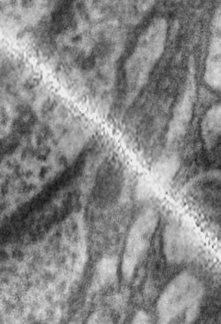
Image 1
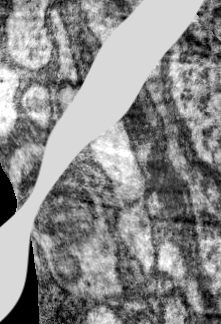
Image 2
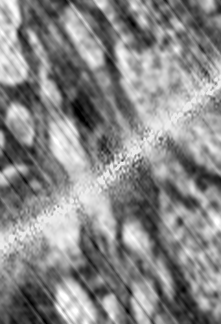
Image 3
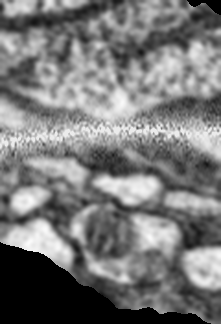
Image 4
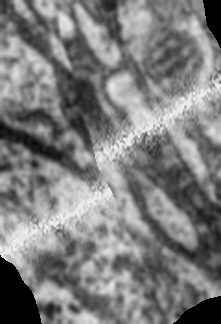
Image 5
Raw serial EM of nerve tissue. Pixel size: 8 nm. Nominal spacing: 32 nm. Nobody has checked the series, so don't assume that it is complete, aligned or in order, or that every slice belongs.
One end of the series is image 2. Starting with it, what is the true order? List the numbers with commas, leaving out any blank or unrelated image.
2, 3, 5, 1, 4

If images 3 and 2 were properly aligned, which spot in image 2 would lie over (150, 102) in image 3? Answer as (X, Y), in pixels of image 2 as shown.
(191, 107)

